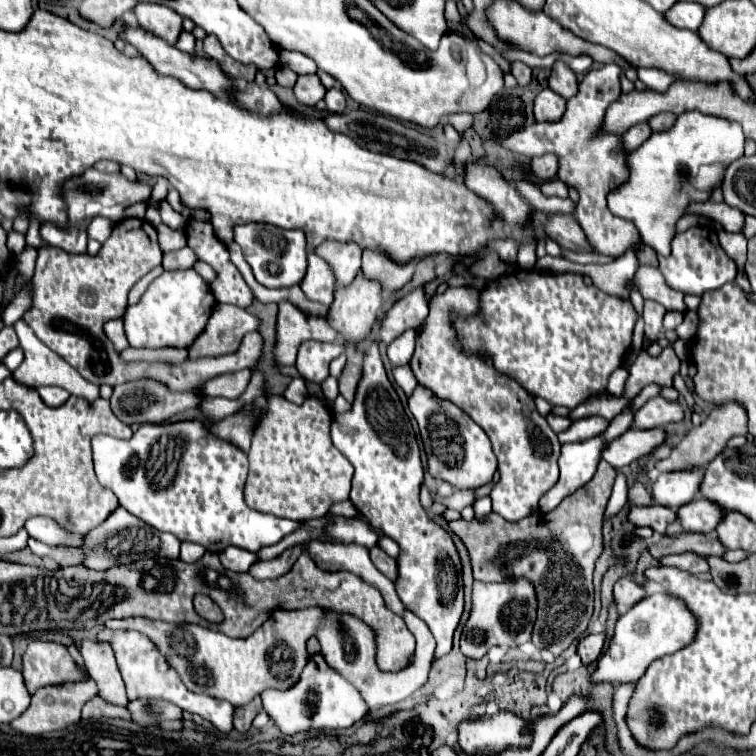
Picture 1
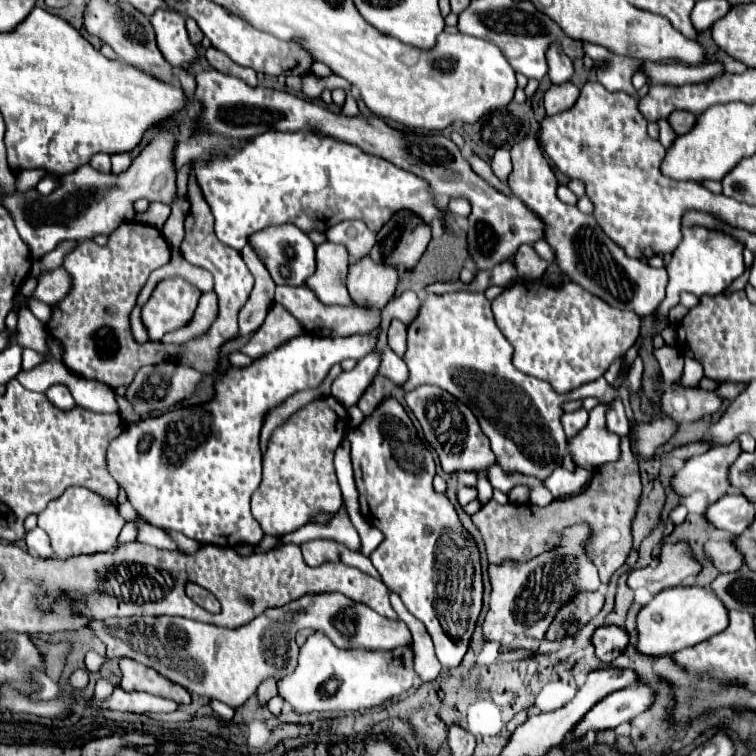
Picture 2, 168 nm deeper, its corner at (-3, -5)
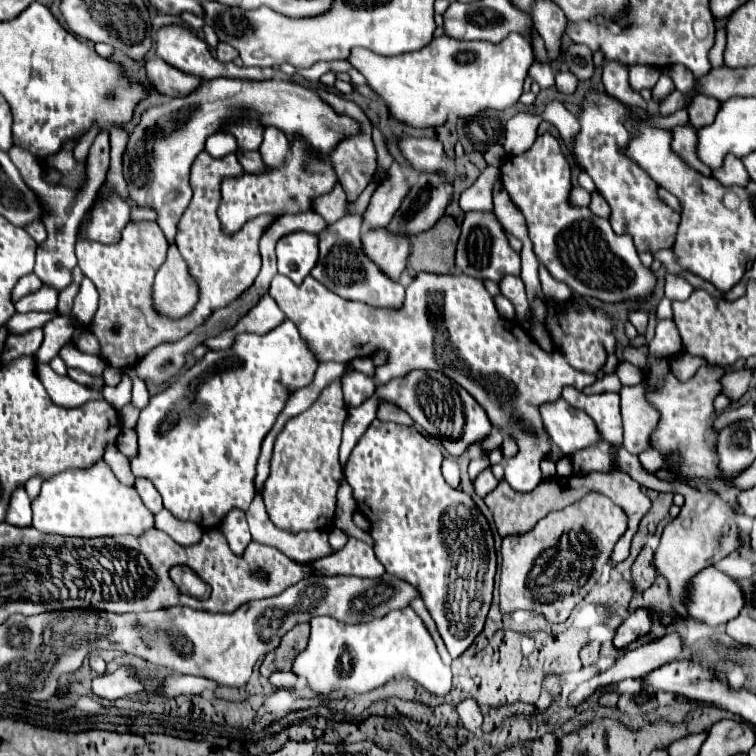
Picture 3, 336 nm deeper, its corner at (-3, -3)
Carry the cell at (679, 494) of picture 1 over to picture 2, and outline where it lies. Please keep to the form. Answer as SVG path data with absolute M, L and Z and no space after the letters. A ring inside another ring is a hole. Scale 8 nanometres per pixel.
M738 440L728 446L714 446L704 454L692 456L684 462L680 472L676 472L670 480L672 490L686 498L692 492L704 492L710 502L716 502L728 492L728 466L740 454Z

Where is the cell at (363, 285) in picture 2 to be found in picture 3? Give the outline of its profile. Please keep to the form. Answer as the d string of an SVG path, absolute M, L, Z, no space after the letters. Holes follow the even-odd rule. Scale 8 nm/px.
M364 228L362 244L364 252L368 252L368 256L372 256L392 280L400 278L410 252L410 236L392 234L388 228Z

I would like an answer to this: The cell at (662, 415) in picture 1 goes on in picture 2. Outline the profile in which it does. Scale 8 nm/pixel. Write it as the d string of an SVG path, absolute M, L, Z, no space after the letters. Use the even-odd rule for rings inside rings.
M668 388L658 402L660 410L676 424L690 424L706 414L714 414L720 408L720 404L722 400L714 392L696 390L696 388L686 388L686 390Z

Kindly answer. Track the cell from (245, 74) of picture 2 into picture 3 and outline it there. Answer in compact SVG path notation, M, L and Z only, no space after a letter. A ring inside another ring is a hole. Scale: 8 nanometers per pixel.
M220 42L218 48L216 48L216 58L222 60L222 62L232 62L232 60L238 58L238 52L236 52L236 48L228 46L226 42Z

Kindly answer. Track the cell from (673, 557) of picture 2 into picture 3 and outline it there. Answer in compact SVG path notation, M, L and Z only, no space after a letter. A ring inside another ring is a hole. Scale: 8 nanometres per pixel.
M620 448L616 458L618 458L618 466L624 472L628 472L640 485L659 492L670 491L684 496L684 506L680 508L680 514L670 524L666 524L660 546L654 554L654 568L668 580L670 594L674 598L678 598L678 610L684 610L684 604L688 600L690 580L700 570L704 570L708 564L720 562L724 556L732 554L734 550L738 550L742 546L740 530L734 520L736 504L722 500L720 494L716 494L714 490L700 490L700 488L694 488L680 480L671 482L659 480L654 473L644 470L642 464L638 462L638 458L634 454L630 454L626 448Z

